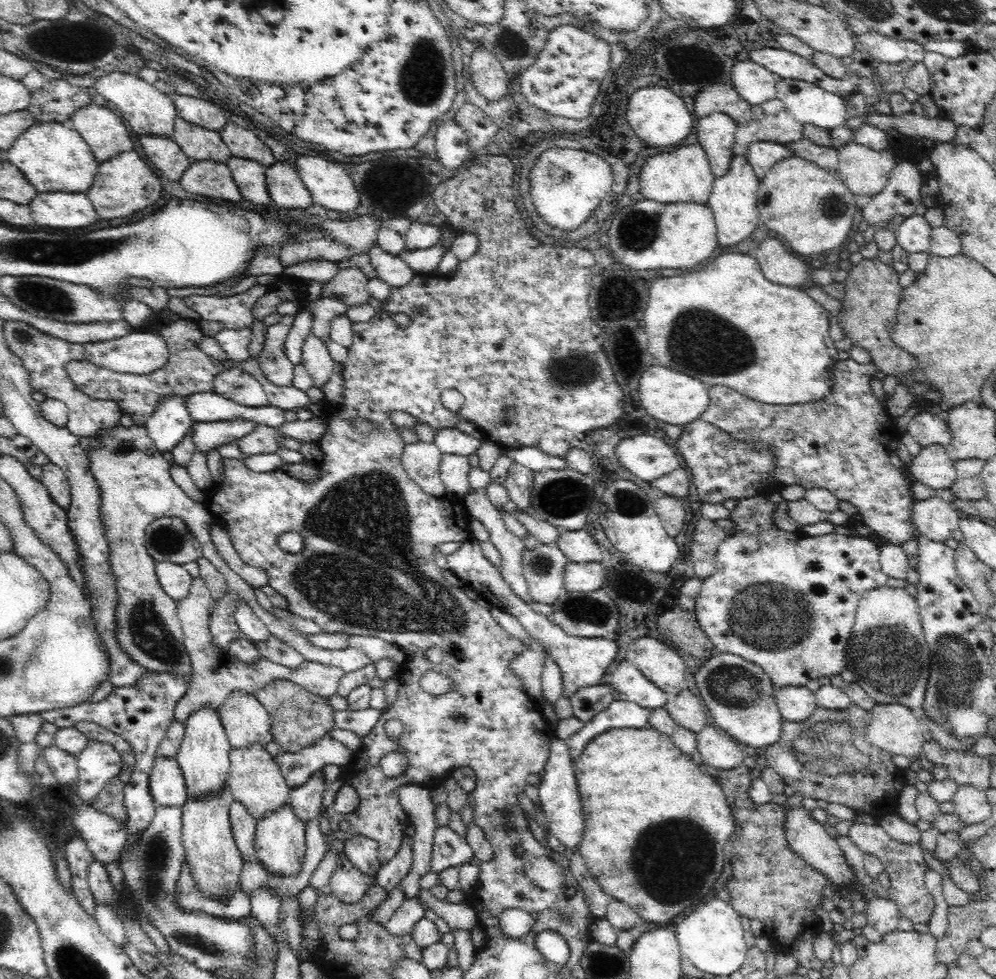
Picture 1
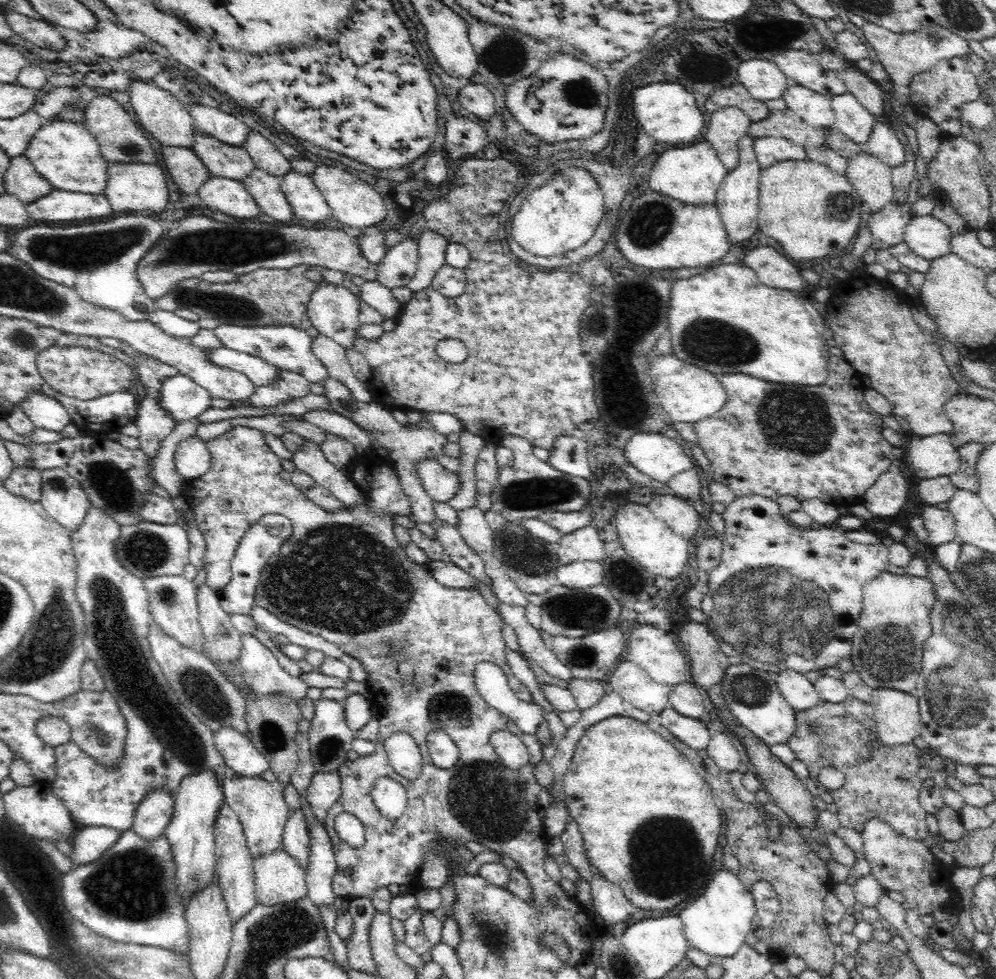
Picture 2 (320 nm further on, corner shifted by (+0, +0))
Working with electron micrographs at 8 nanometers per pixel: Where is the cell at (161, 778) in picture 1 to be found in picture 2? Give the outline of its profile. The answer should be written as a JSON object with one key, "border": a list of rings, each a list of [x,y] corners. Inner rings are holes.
{"border":[[[154,789],[145,797],[140,802],[129,829],[144,841],[151,841],[165,833],[173,814],[175,798],[166,789]]]}

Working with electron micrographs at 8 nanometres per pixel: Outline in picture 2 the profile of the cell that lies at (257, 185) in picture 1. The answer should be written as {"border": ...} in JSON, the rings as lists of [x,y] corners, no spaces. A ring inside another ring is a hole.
{"border":[[[255,168],[243,183],[262,214],[278,220],[278,223],[287,224],[295,220],[296,214],[282,191],[281,178]]]}

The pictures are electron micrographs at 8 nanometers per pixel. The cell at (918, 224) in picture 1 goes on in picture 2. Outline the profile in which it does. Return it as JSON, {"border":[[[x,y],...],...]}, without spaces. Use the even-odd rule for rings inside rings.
{"border":[[[916,216],[906,226],[903,241],[912,253],[930,262],[952,253],[952,232],[934,216]]]}

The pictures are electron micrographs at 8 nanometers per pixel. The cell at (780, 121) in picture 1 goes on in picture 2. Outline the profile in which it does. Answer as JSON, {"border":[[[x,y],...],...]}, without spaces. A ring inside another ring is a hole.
{"border":[[[793,110],[771,111],[761,121],[753,122],[747,135],[752,138],[784,137],[806,148],[819,147],[825,144],[826,129],[810,126]]]}

